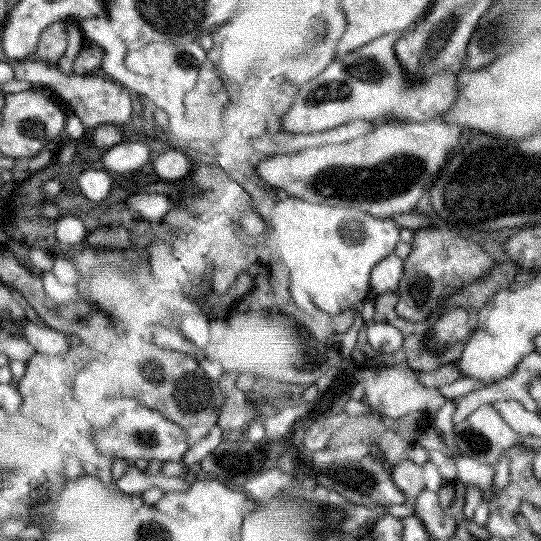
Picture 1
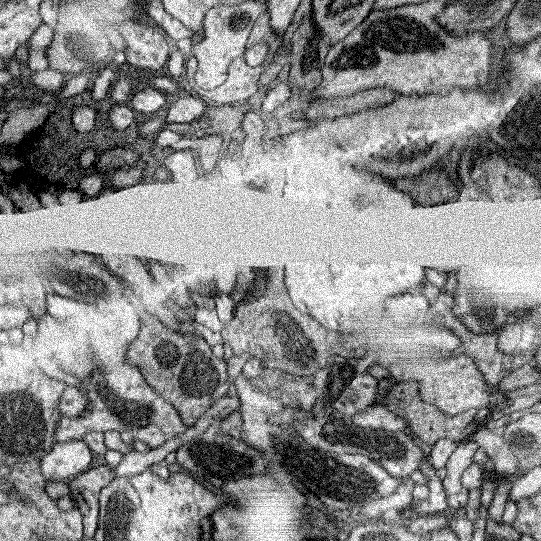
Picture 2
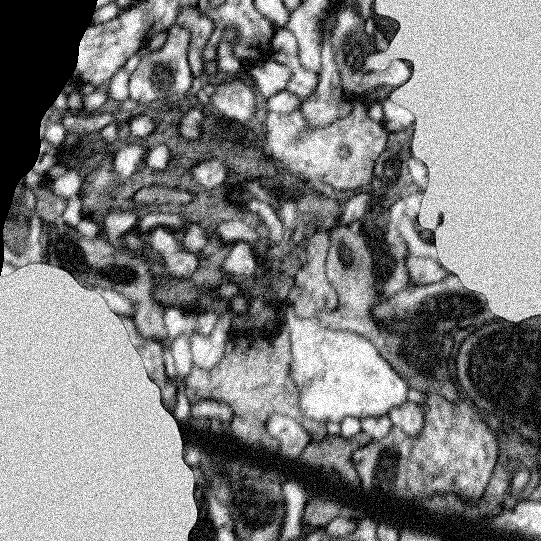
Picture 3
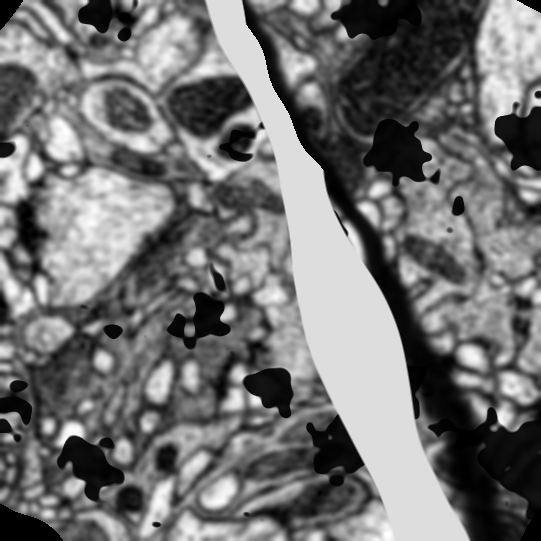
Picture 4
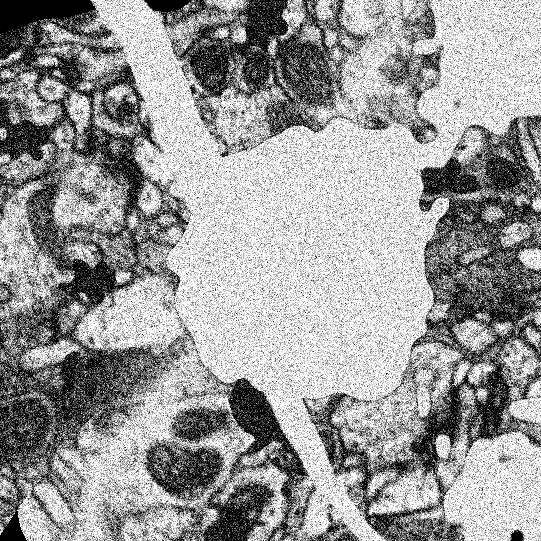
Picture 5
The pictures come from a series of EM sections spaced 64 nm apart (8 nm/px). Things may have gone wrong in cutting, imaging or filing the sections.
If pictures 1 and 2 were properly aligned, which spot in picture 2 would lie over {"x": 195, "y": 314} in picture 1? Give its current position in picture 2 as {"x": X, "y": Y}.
{"x": 205, "y": 302}

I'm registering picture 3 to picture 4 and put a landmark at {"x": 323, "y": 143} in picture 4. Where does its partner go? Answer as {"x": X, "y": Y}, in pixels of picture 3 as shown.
{"x": 455, "y": 326}

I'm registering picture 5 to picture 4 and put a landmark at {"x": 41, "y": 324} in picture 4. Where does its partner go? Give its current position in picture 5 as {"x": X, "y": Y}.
{"x": 480, "y": 348}

